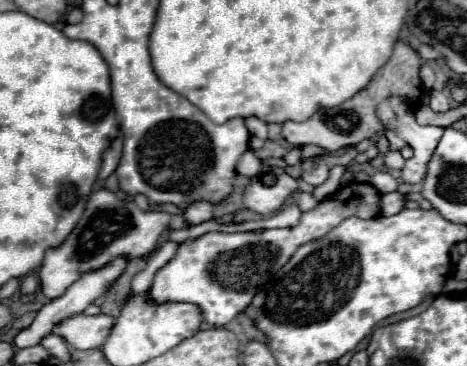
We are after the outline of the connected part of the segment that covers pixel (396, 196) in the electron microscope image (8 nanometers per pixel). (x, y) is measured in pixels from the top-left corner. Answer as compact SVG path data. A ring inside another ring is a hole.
M390 192L390 194L382 194L382 214L384 216L392 216L398 214L406 204L406 196L400 192Z

